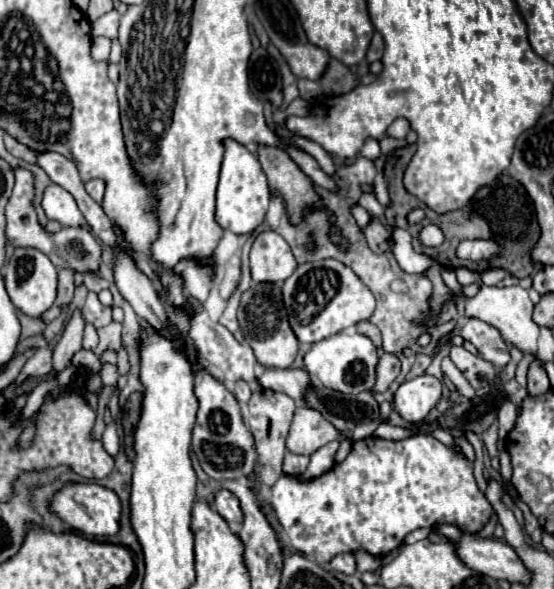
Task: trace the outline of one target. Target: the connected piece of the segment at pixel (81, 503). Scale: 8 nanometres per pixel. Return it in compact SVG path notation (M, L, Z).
M65 483L51 499L49 511L55 513L63 523L67 523L71 529L87 535L87 537L109 537L119 531L119 515L121 515L121 503L119 497L97 483Z

